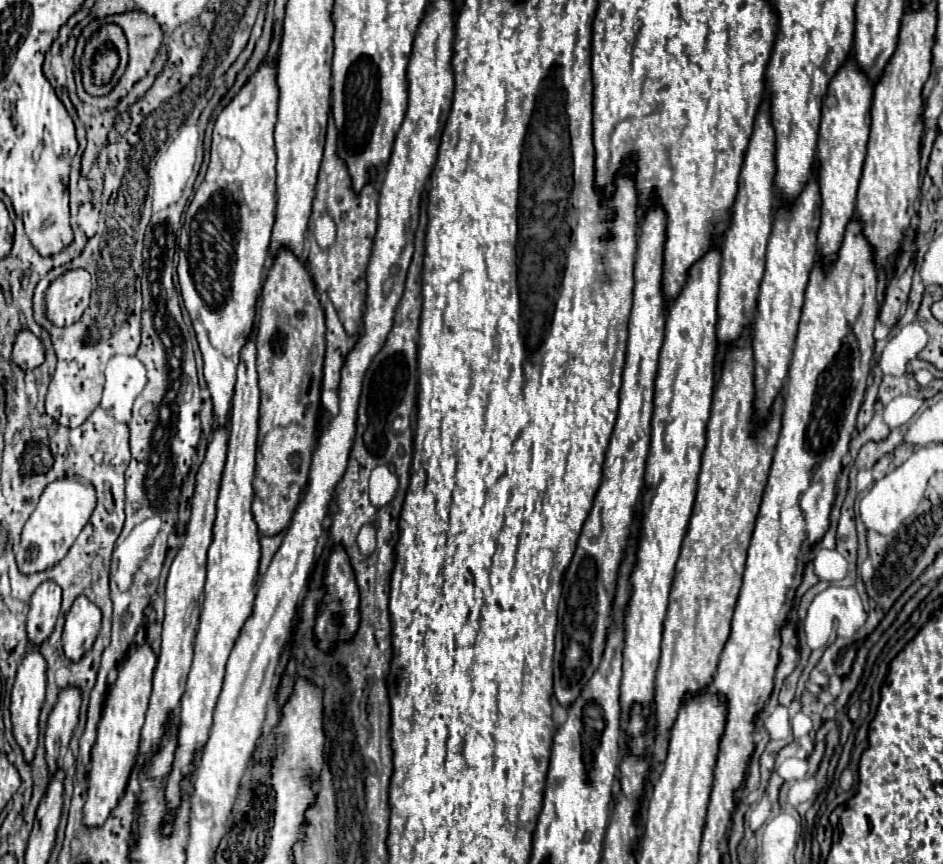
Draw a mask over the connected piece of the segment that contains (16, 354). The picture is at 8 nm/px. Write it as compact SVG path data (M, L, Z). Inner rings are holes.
M27 328L19 330L17 340L13 344L13 362L19 364L23 370L33 370L45 360L43 342Z

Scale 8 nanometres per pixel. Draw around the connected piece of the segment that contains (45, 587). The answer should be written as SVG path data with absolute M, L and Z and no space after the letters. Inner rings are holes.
M45 580L33 592L27 612L27 636L31 642L39 644L53 632L55 620L61 610L61 588L53 580Z

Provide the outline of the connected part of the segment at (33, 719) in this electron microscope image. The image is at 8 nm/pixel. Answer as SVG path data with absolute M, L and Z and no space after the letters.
M31 650L25 654L25 658L21 660L19 668L17 668L17 676L15 676L15 684L11 690L11 720L13 720L13 734L17 744L23 748L25 760L29 762L35 754L37 748L37 720L39 720L39 710L43 706L45 700L45 668L47 662L43 658L41 652Z

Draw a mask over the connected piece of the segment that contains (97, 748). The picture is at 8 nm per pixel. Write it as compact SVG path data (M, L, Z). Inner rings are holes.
M147 642L133 648L131 656L123 662L119 676L109 690L109 696L103 706L101 722L97 726L97 740L91 748L91 770L89 770L89 796L83 808L83 824L85 826L101 826L111 810L117 806L119 796L123 794L129 774L137 762L141 728L151 696L151 680L153 670L157 666L157 656Z

